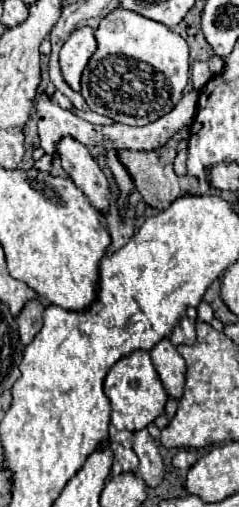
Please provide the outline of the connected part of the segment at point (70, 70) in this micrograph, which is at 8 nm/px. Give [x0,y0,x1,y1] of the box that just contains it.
[59,27,97,91]

